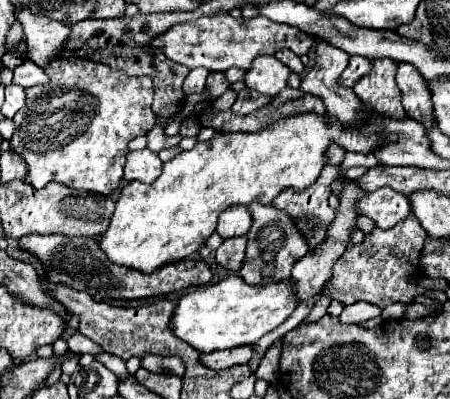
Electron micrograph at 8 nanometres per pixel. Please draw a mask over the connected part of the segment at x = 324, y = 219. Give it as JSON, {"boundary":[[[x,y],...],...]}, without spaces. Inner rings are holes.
{"boundary":[[[325,166],[325,170],[321,172],[319,180],[317,180],[313,186],[309,186],[309,188],[303,190],[303,192],[283,190],[271,204],[277,206],[277,208],[281,208],[281,210],[285,210],[285,212],[293,218],[297,230],[301,232],[301,236],[303,236],[305,242],[307,242],[307,250],[309,250],[309,252],[315,252],[315,250],[327,240],[327,228],[329,228],[329,222],[333,222],[333,218],[335,218],[335,212],[333,212],[333,210],[329,208],[329,204],[325,202],[325,190],[329,192],[331,182],[337,180],[337,178],[359,178],[359,176],[363,176],[368,170],[368,168],[357,166],[351,167],[349,170],[343,172],[341,166]]]}

